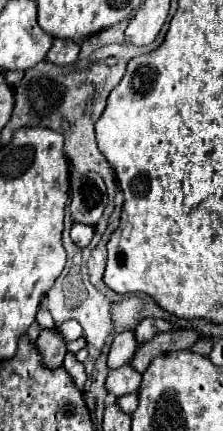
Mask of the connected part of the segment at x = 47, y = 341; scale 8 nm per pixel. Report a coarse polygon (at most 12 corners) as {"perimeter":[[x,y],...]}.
{"perimeter":[[43,329],[35,343],[43,365],[57,369],[67,353],[55,329]]}

